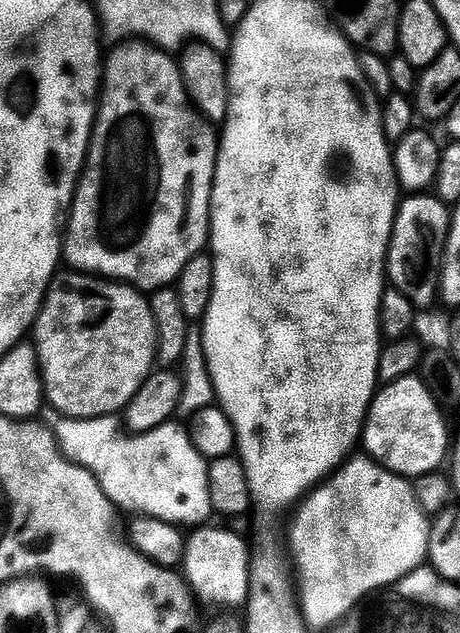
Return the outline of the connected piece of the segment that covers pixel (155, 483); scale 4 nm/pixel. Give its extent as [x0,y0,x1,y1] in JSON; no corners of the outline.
[44,408,215,527]

